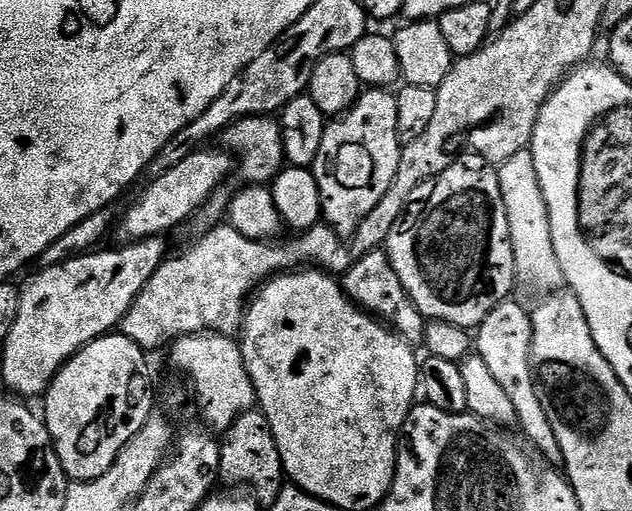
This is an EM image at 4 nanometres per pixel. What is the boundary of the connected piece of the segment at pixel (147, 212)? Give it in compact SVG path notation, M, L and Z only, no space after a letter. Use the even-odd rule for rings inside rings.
M198 149L175 169L167 169L167 173L152 176L149 184L141 191L141 196L130 205L125 211L125 216L120 216L119 226L116 228L115 235L121 241L136 241L138 239L155 239L164 236L164 231L173 231L180 223L185 223L194 218L197 212L208 203L213 192L222 186L221 183L228 177L229 171L234 170L235 159L228 150L205 151Z

